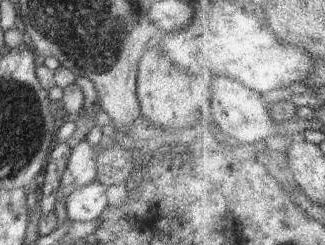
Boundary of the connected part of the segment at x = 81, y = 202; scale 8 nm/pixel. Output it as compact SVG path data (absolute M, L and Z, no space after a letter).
M99 182L74 191L67 200L67 216L72 222L89 222L108 208L106 187Z

